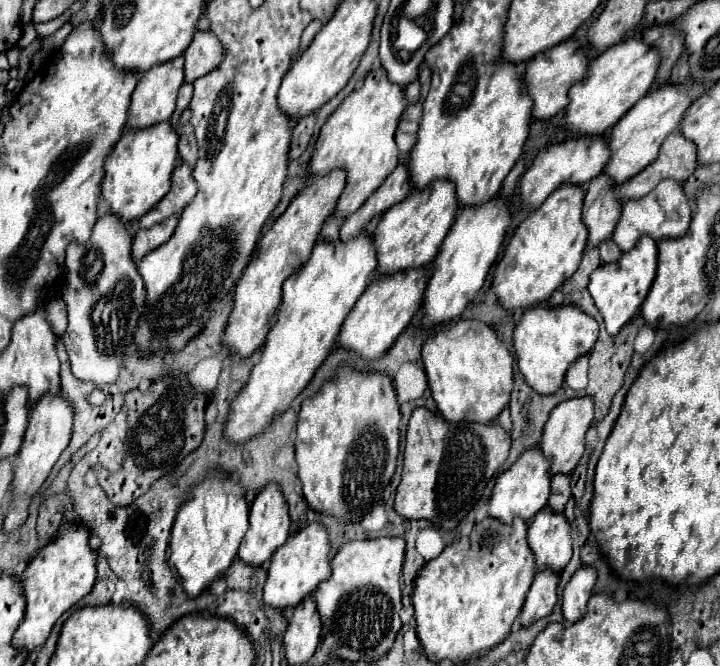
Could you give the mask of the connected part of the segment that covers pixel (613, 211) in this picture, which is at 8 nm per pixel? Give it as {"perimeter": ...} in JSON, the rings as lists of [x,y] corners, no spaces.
{"perimeter":[[[604,174],[596,176],[584,198],[584,224],[588,226],[590,246],[598,246],[602,240],[608,240],[616,228],[616,222],[622,212],[622,202],[616,196],[616,188],[608,184]]]}

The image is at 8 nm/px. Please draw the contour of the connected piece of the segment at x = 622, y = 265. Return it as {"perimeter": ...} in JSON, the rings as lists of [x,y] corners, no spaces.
{"perimeter":[[[642,236],[636,242],[636,246],[630,252],[624,252],[624,256],[618,262],[602,264],[600,268],[596,268],[596,272],[592,272],[588,290],[594,298],[596,308],[600,310],[600,314],[604,318],[604,324],[606,324],[606,330],[610,336],[618,334],[620,328],[628,320],[632,320],[632,316],[638,312],[640,304],[644,302],[644,298],[652,286],[654,274],[656,274],[656,256],[658,256],[656,242],[648,236]]]}

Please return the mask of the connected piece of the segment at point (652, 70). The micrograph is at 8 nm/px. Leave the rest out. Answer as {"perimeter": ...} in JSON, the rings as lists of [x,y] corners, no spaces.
{"perimeter":[[[640,36],[626,38],[604,50],[590,62],[588,76],[570,88],[570,104],[566,108],[566,126],[578,134],[604,134],[612,128],[656,80],[656,52],[644,44]]]}

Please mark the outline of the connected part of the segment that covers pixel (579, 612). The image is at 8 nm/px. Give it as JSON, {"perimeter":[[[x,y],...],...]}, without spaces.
{"perimeter":[[[582,566],[570,578],[562,594],[562,614],[568,624],[580,620],[586,614],[586,604],[588,604],[588,598],[592,596],[594,582],[596,582],[594,566]]]}

